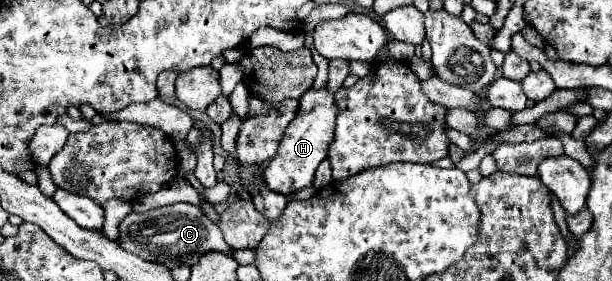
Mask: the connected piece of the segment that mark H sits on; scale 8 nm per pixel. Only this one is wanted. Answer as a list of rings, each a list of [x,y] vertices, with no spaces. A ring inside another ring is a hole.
[[[325,87],[309,89],[299,99],[297,117],[287,127],[277,155],[271,159],[269,167],[265,169],[265,179],[267,179],[267,185],[271,191],[277,191],[277,193],[289,197],[295,191],[313,185],[315,169],[327,157],[327,147],[329,147],[329,143],[333,139],[333,131],[335,131],[335,119],[337,119],[335,97]]]

